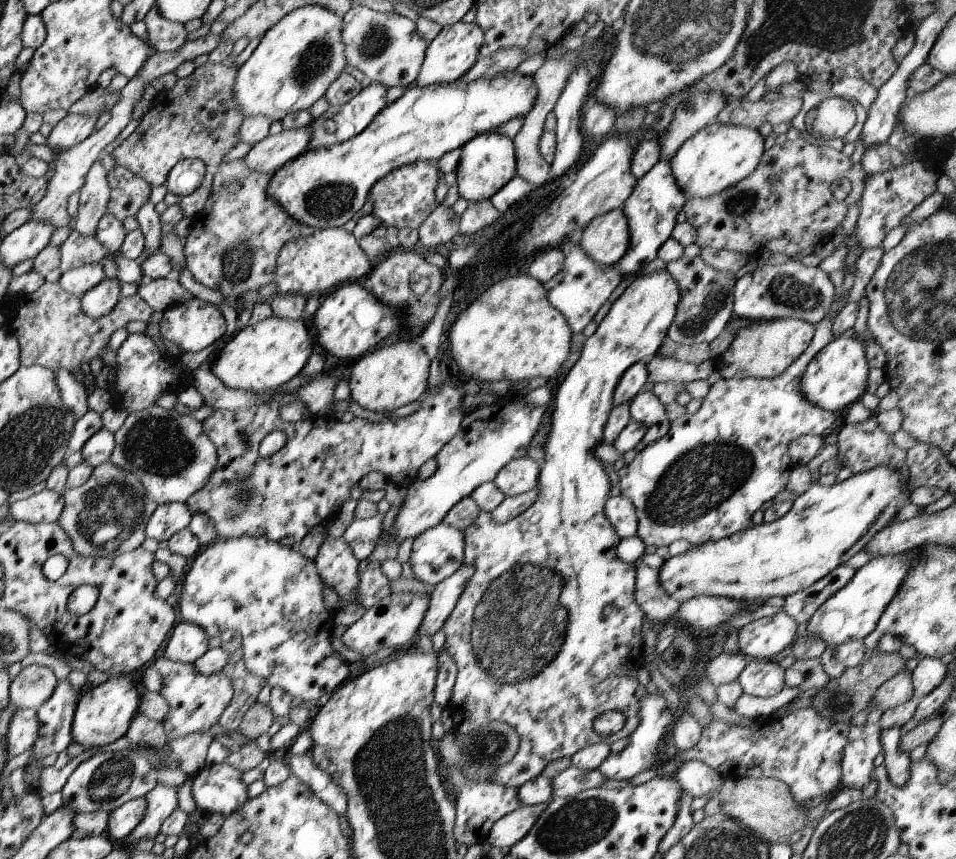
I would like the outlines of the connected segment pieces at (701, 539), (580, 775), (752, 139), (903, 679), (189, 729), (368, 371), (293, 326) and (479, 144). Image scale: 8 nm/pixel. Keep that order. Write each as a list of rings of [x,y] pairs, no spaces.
[[[847,295],[845,298],[833,297],[829,312],[821,322],[814,325],[812,339],[801,352],[801,356],[797,356],[781,374],[765,379],[720,378],[708,388],[695,414],[684,413],[670,422],[665,436],[646,444],[633,456],[631,462],[627,462],[616,472],[620,495],[628,498],[635,509],[635,534],[644,545],[659,548],[683,539],[689,542],[690,546],[696,547],[705,542],[727,538],[751,526],[753,512],[759,510],[763,502],[769,502],[785,489],[793,468],[787,454],[787,444],[801,435],[817,435],[823,438],[837,418],[834,412],[811,406],[799,392],[799,380],[809,360],[832,341],[833,316],[847,302]]]
[[[569,765],[565,770],[554,776],[551,781],[551,797],[565,798],[576,792],[601,786],[606,778],[597,770],[579,770]]]
[[[715,119],[687,138],[668,160],[675,186],[686,199],[709,198],[749,176],[764,151],[764,138],[758,129],[719,124]]]
[[[904,670],[888,678],[880,688],[875,690],[870,706],[872,709],[888,710],[907,702],[912,695],[911,673]]]
[[[162,646],[151,664],[161,676],[161,688],[158,693],[167,701],[167,714],[161,720],[166,739],[173,740],[195,732],[207,732],[212,725],[218,723],[221,713],[231,700],[233,690],[229,678],[223,676],[222,670],[203,676],[196,664],[171,662],[163,658],[163,651]]]
[[[401,338],[374,349],[357,359],[348,376],[349,400],[365,410],[383,413],[392,412],[420,398],[427,386],[430,360],[416,341]]]
[[[271,315],[243,327],[212,356],[208,370],[225,388],[245,392],[274,390],[301,372],[311,354],[314,338],[302,319],[291,320]]]
[[[495,131],[474,136],[461,147],[461,156],[454,172],[458,196],[467,203],[489,200],[515,176],[515,171],[515,150],[512,139]]]

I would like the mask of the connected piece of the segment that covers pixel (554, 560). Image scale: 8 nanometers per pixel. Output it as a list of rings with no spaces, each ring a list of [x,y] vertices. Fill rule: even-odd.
[[[665,269],[643,274],[632,280],[620,296],[609,306],[607,314],[605,314],[601,322],[596,326],[593,334],[584,340],[583,348],[581,348],[577,362],[567,371],[567,374],[560,376],[558,381],[556,381],[557,384],[555,386],[557,386],[557,392],[555,392],[555,400],[553,400],[551,426],[542,446],[543,462],[541,462],[541,469],[539,469],[539,476],[537,476],[537,484],[535,487],[539,488],[539,494],[537,494],[535,502],[532,502],[531,506],[527,507],[527,510],[524,510],[515,518],[508,519],[507,522],[503,522],[500,526],[495,526],[489,514],[480,513],[477,514],[475,522],[471,522],[465,530],[462,530],[464,548],[462,563],[467,564],[467,566],[472,566],[473,574],[467,578],[467,584],[463,586],[463,592],[459,594],[453,610],[451,610],[441,627],[445,637],[442,649],[453,658],[455,668],[457,669],[449,703],[446,704],[445,708],[449,712],[449,716],[451,716],[451,729],[457,730],[461,734],[469,732],[476,725],[491,721],[504,722],[507,726],[511,726],[513,730],[516,730],[517,736],[519,737],[517,752],[515,752],[515,756],[507,764],[503,764],[503,766],[499,766],[499,768],[495,768],[491,772],[491,776],[489,776],[490,782],[497,782],[500,785],[517,788],[524,782],[533,780],[539,776],[541,770],[551,760],[565,757],[569,758],[580,748],[595,743],[604,742],[610,745],[615,740],[619,740],[619,738],[629,736],[639,724],[639,716],[637,716],[639,700],[635,698],[634,693],[637,684],[639,684],[636,673],[638,669],[641,669],[643,663],[641,626],[643,626],[644,614],[634,599],[634,565],[625,564],[625,562],[621,562],[615,556],[615,548],[617,548],[620,538],[609,522],[607,522],[607,518],[605,518],[605,513],[603,512],[605,502],[607,502],[607,498],[610,496],[609,477],[602,462],[595,458],[593,450],[595,450],[595,446],[601,443],[603,424],[605,424],[605,420],[607,420],[610,410],[613,407],[613,404],[611,404],[611,396],[613,396],[615,384],[617,384],[617,381],[621,378],[621,374],[629,366],[635,364],[637,361],[641,361],[642,358],[649,358],[657,353],[657,348],[661,346],[662,341],[666,337],[666,330],[671,324],[673,315],[675,314],[679,297],[677,282],[675,282],[675,279]],[[609,711],[623,714],[625,722],[623,722],[621,730],[618,730],[615,734],[609,736],[599,735],[593,730],[593,720],[601,713]]]

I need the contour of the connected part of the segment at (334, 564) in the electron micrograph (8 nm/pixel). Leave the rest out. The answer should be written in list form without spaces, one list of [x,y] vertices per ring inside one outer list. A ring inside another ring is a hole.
[[[327,534],[318,548],[314,563],[321,582],[333,588],[343,605],[357,604],[353,598],[359,586],[358,560],[342,536],[336,538]]]

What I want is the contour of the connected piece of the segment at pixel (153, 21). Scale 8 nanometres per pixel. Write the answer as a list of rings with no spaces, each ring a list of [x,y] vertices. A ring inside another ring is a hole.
[[[153,5],[142,21],[146,26],[149,46],[153,46],[157,52],[173,52],[186,40],[187,33],[183,25],[165,20]]]

